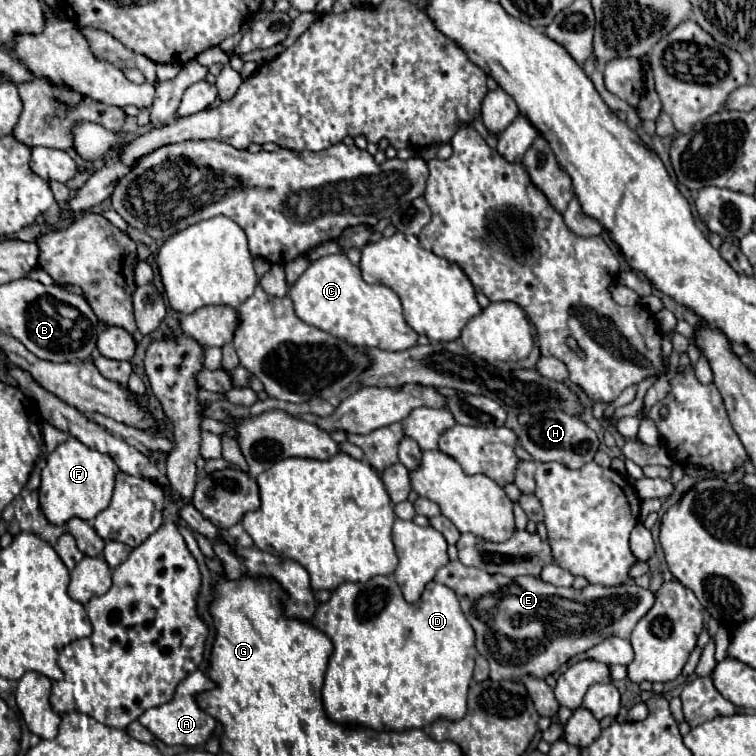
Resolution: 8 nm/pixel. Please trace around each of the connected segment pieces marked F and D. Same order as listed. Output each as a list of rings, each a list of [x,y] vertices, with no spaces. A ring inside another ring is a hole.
[[[68,438],[48,454],[46,466],[42,468],[40,484],[40,508],[50,524],[66,524],[78,516],[82,520],[94,520],[98,512],[108,508],[114,490],[116,464],[108,454],[84,446],[76,438]]]
[[[376,576],[364,584],[360,582],[344,582],[340,584],[330,600],[326,604],[320,604],[316,614],[312,616],[310,624],[314,628],[318,628],[320,632],[324,632],[334,650],[328,658],[328,670],[326,670],[326,676],[324,676],[324,688],[322,688],[322,700],[324,700],[324,710],[328,714],[330,720],[334,720],[336,724],[342,724],[342,726],[348,726],[348,724],[358,724],[358,726],[364,726],[364,728],[372,728],[376,732],[402,732],[402,730],[410,730],[410,728],[424,728],[424,726],[430,726],[434,720],[460,720],[464,718],[466,714],[466,694],[468,694],[468,686],[470,686],[470,680],[472,680],[472,670],[474,670],[474,660],[478,656],[476,652],[476,646],[474,646],[474,630],[472,626],[468,624],[466,616],[462,614],[460,610],[460,604],[458,604],[458,598],[456,594],[444,586],[444,584],[438,584],[438,582],[430,582],[422,594],[422,598],[414,604],[408,604],[400,592],[400,586],[396,584],[396,580],[392,576]]]

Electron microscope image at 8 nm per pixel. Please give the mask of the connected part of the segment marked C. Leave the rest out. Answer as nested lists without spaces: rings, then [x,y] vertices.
[[[344,254],[322,256],[310,262],[306,272],[296,280],[288,296],[294,302],[296,314],[310,326],[316,326],[352,346],[368,346],[400,352],[418,342],[418,334],[406,324],[398,294],[382,284],[366,284],[360,268],[350,264]]]

